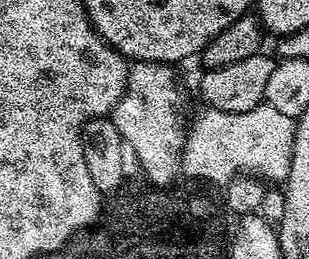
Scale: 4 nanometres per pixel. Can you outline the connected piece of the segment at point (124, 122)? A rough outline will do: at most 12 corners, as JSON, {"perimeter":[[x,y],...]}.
{"perimeter":[[138,60],[109,114],[152,186],[183,167],[170,64]]}

